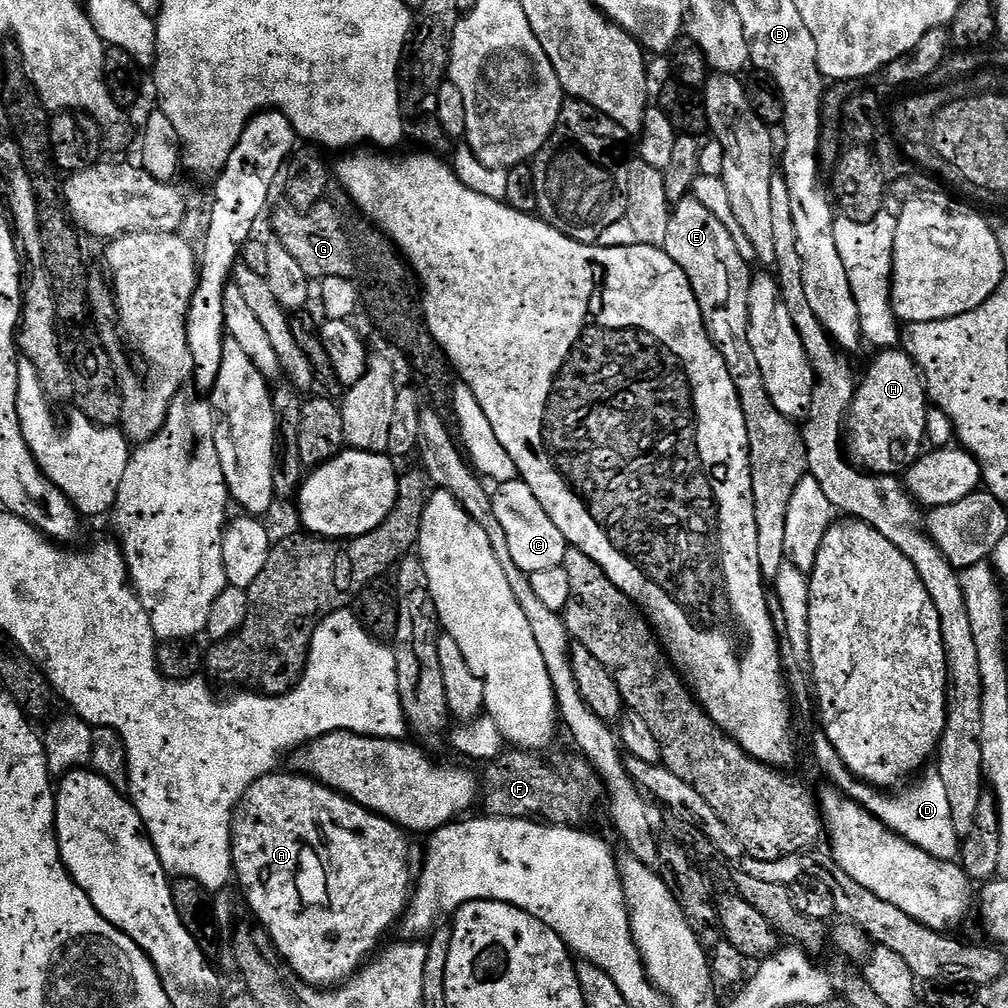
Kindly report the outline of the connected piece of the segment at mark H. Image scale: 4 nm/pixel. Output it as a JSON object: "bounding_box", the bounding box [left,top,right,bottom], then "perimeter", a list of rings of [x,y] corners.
{"bounding_box":[846,350,930,476],"perimeter":[[[884,350],[868,368],[856,397],[852,400],[852,409],[846,412],[846,440],[850,445],[850,456],[865,473],[877,476],[896,476],[912,467],[914,461],[926,448],[926,418],[930,407],[924,378],[920,367],[903,350]]]}

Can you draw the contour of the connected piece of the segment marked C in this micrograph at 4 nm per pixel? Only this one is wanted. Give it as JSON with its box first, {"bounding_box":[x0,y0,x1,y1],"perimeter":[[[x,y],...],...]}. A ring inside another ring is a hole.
{"bounding_box":[492,478,570,572],"perimeter":[[[517,478],[501,484],[498,494],[492,497],[492,513],[506,534],[512,561],[523,572],[554,570],[563,565],[570,547],[568,539],[558,526],[554,526],[554,522],[550,522],[550,514],[546,514],[538,498],[534,498],[534,490],[530,490],[525,480]]]}

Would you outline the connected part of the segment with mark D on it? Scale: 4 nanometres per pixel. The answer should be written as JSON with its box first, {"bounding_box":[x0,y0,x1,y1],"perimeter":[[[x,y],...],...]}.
{"bounding_box":[869,772,960,861],"perimeter":[[[930,772],[930,775],[919,780],[917,779],[914,786],[900,794],[886,794],[883,795],[886,797],[878,802],[869,803],[869,812],[904,840],[919,844],[928,855],[937,860],[955,861],[960,854],[960,836],[957,836],[954,830],[956,821],[946,785],[936,772]]]}

